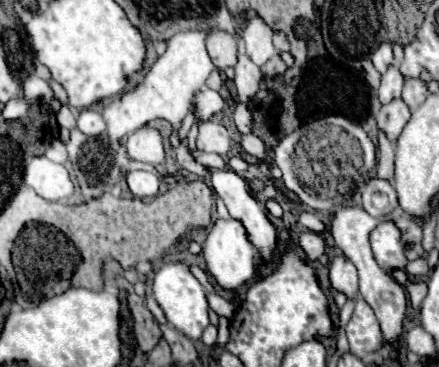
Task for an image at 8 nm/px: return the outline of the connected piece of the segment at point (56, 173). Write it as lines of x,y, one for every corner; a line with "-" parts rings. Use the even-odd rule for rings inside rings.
36,156
28,162
24,170
24,182
34,188
42,198
52,202
68,200
74,192
68,170
62,164
48,160
46,156

